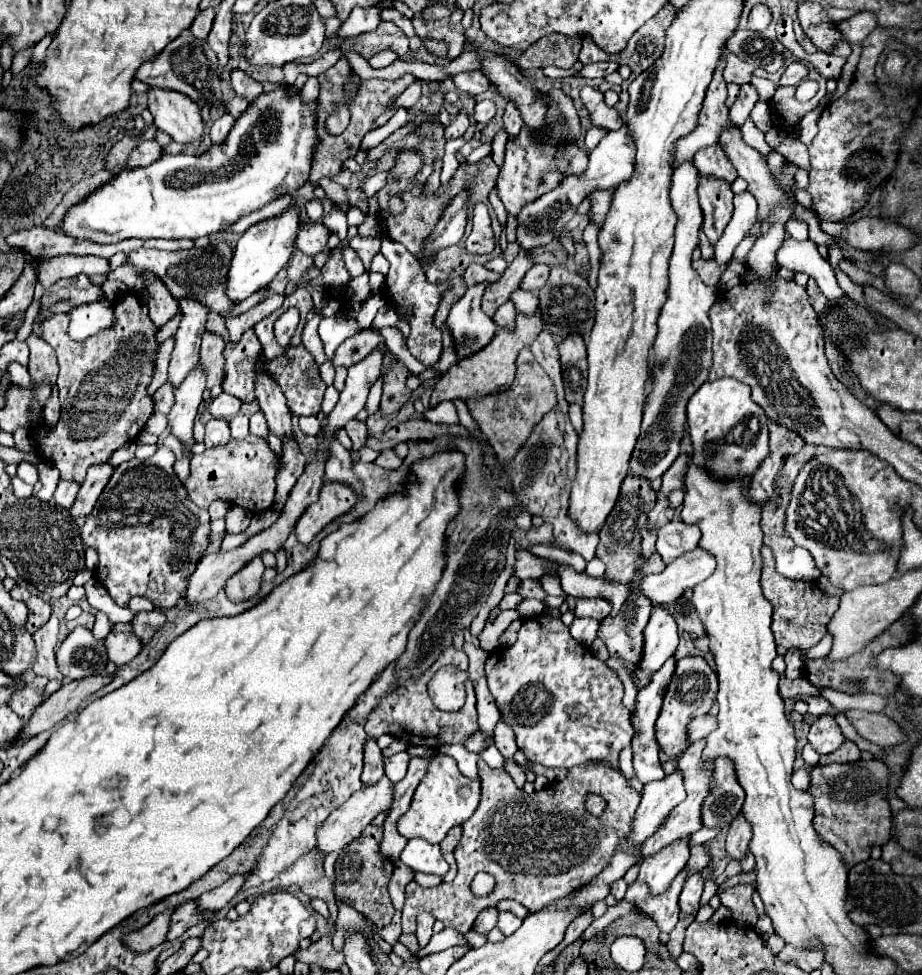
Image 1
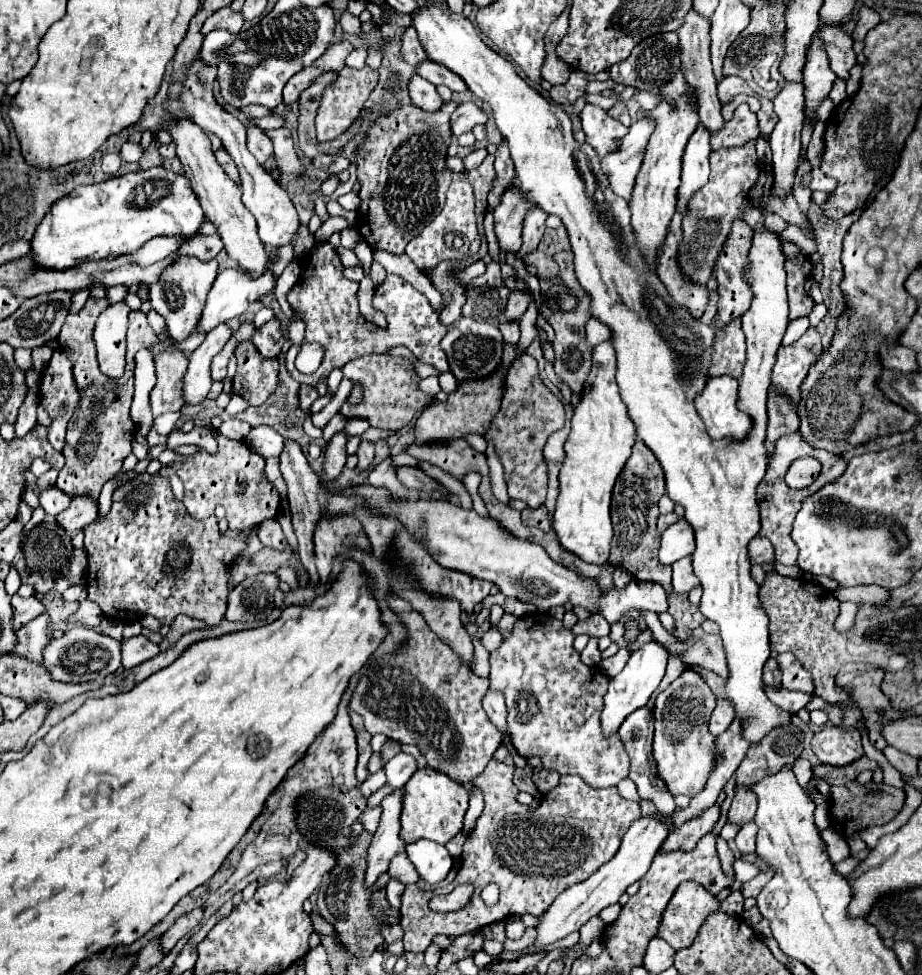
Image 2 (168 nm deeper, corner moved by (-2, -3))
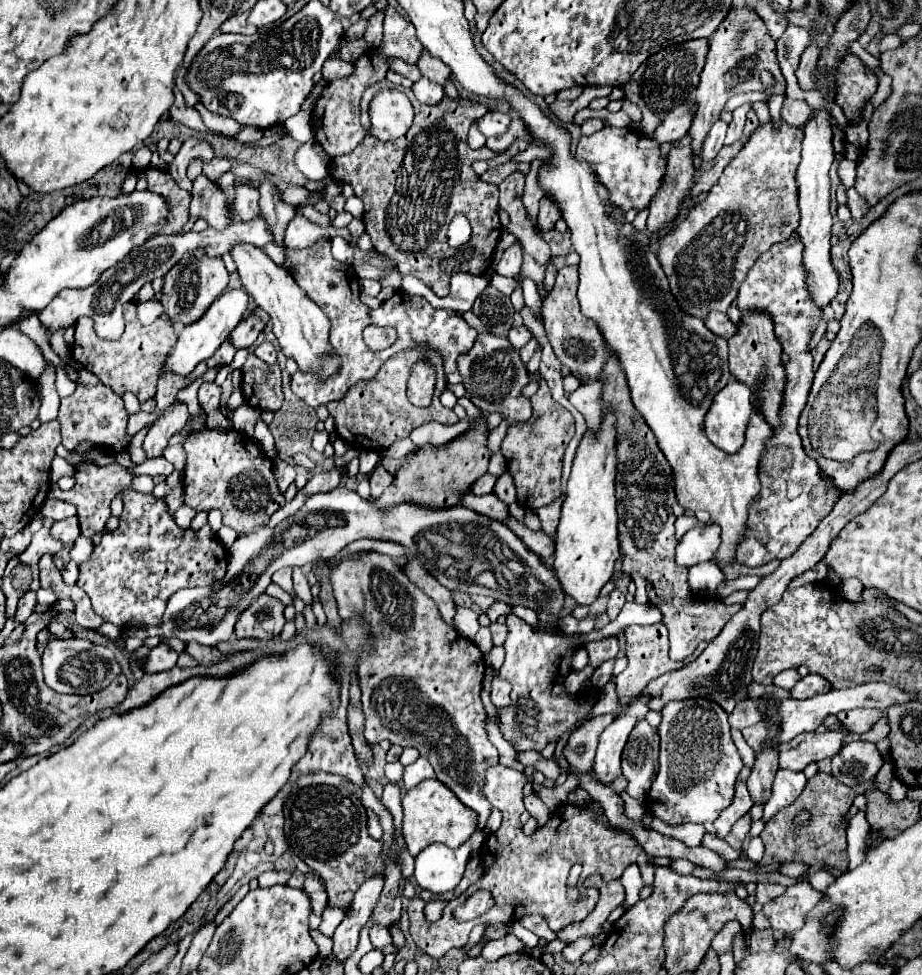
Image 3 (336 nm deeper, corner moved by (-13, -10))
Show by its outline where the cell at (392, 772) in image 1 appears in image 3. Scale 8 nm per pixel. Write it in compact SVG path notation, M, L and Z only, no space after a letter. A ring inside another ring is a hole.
M419 757L413 765L407 765L407 767L405 767L403 787L405 787L405 789L411 789L411 787L419 785L421 781L425 781L425 779L433 779L433 777L435 777L435 773L433 773L431 763L429 763L425 757Z

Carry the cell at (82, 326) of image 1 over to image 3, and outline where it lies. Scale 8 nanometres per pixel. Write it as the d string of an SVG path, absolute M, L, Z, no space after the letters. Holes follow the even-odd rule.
M155 299L139 303L139 307L137 307L137 315L139 315L141 323L155 321L161 313L163 313L163 305L161 305L161 301L155 301Z

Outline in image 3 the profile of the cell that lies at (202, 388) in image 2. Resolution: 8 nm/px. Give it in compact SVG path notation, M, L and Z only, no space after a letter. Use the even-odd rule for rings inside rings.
M249 313L235 329L233 329L233 333L231 333L231 339L233 339L233 343L235 343L235 347L243 347L243 345L253 345L257 339L259 339L259 335L261 335L261 331L265 329L265 321L259 317L259 315L255 315L255 313Z

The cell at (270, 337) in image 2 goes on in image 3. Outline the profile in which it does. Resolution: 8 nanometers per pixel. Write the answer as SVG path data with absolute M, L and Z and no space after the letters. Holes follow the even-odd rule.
M269 341L259 343L253 353L255 353L261 361L265 361L265 363L269 363L269 365L273 365L273 363L277 361L277 351L273 349L273 343L269 343Z

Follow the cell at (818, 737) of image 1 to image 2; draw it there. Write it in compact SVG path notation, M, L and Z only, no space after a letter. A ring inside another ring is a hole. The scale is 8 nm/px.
M826 724L820 732L812 738L812 752L818 756L820 762L830 766L844 766L854 762L854 758L860 758L864 754L860 732L846 730L842 726L830 726Z

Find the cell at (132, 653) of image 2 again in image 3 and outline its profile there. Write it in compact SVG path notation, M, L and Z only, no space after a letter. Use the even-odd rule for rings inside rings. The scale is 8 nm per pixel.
M159 643L155 649L149 653L149 673L161 673L169 671L177 663L177 651L173 651L167 643Z

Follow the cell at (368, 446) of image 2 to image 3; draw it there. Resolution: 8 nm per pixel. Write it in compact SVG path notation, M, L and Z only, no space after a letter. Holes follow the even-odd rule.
M377 465L373 475L371 475L371 479L369 479L369 483L371 483L371 497L373 499L381 497L381 493L391 485L391 481L393 481L393 475L387 473L381 465Z

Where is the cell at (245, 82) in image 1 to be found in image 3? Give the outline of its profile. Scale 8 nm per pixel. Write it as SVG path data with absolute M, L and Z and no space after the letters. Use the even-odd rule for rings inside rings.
M261 181L259 193L261 193L261 199L259 199L261 215L265 217L265 223L273 235L273 243L283 245L285 227L297 215L295 207L283 203L279 197L279 191L269 181Z

